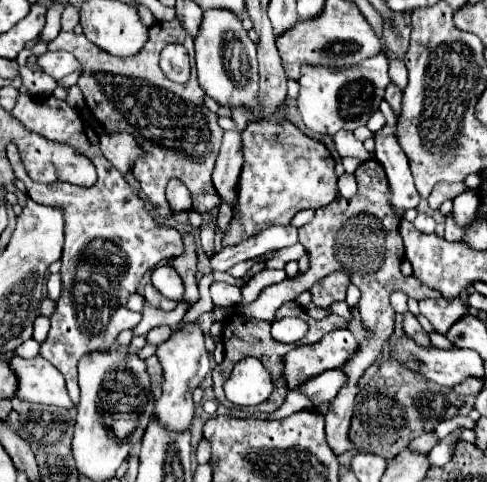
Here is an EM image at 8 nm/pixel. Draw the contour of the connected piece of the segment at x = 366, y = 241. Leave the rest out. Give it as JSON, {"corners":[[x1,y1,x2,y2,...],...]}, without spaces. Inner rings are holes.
{"corners":[[367,160,355,170,357,178,357,194,353,198,337,198,331,204,317,208,315,218,299,228,299,242,305,246,311,266,309,270,299,276,299,280,283,280,279,284,271,284,263,288,259,298,247,306,237,308,237,314,257,318,257,320,273,320,275,310,279,310,283,304,295,300,301,292,311,288,311,284,319,282,330,274,330,270,343,270,349,274,351,282,359,286,361,300,359,300,359,314,363,328,371,332,369,340,363,340,359,348,355,350,355,356,343,364,343,374,347,376,347,382,335,396,335,400,329,402,327,414,325,414,325,434,327,442,333,448,333,452,339,456,345,450,353,448,349,442,349,422,353,416,353,404,355,396,359,394,359,380,365,374,365,370,379,358,383,344,393,334,395,324,395,310,389,304,389,296,395,290,403,290,409,298,417,301,423,298,441,298,439,292,433,288,427,288,425,284,419,284,419,280,413,276,407,277,401,274,399,266,403,260,403,240,399,236,399,218,395,218,393,208,389,204,389,184,387,176,383,172,383,166,377,160]]}

